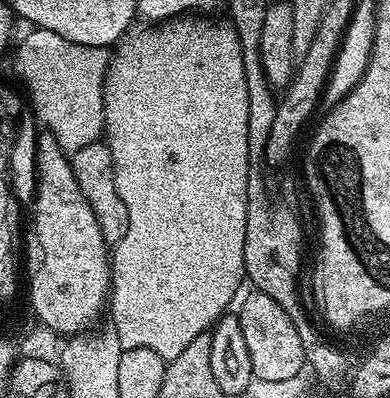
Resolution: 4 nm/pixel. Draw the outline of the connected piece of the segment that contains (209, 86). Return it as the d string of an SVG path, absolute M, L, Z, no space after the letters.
M173 18L163 22L153 23L148 28L137 27L135 30L129 31L115 45L114 51L111 53L108 61L108 73L104 79L104 136L110 154L112 155L112 173L114 174L114 186L118 186L118 194L122 198L122 202L126 202L126 214L130 214L130 226L126 230L124 237L117 242L110 252L110 263L112 265L112 286L110 289L110 312L112 308L111 327L116 329L118 334L118 342L121 349L132 347L146 347L154 350L155 354L160 355L163 360L169 361L178 358L178 354L182 354L182 350L186 350L186 346L190 346L190 342L194 342L194 338L205 335L211 329L212 325L229 311L228 303L232 299L237 299L236 291L240 288L240 280L245 279L244 274L244 243L246 242L246 206L248 205L248 107L246 106L246 70L242 70L242 50L240 43L236 37L236 31L232 29L231 23L215 24L212 18Z

